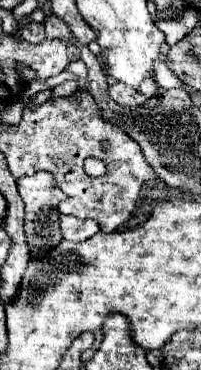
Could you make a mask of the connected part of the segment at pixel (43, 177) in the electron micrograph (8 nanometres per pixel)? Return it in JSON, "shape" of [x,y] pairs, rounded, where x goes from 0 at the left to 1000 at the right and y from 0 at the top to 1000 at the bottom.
{"shape":[[[194,462],[154,478],[85,484],[85,516],[124,549],[124,641],[134,641],[134,662],[154,668],[154,700],[174,700],[234,673],[284,668],[284,657],[313,651],[303,614],[294,614],[294,570],[274,565],[294,543],[318,543],[333,532],[294,511],[264,511],[254,489],[264,473],[234,462]]]}

